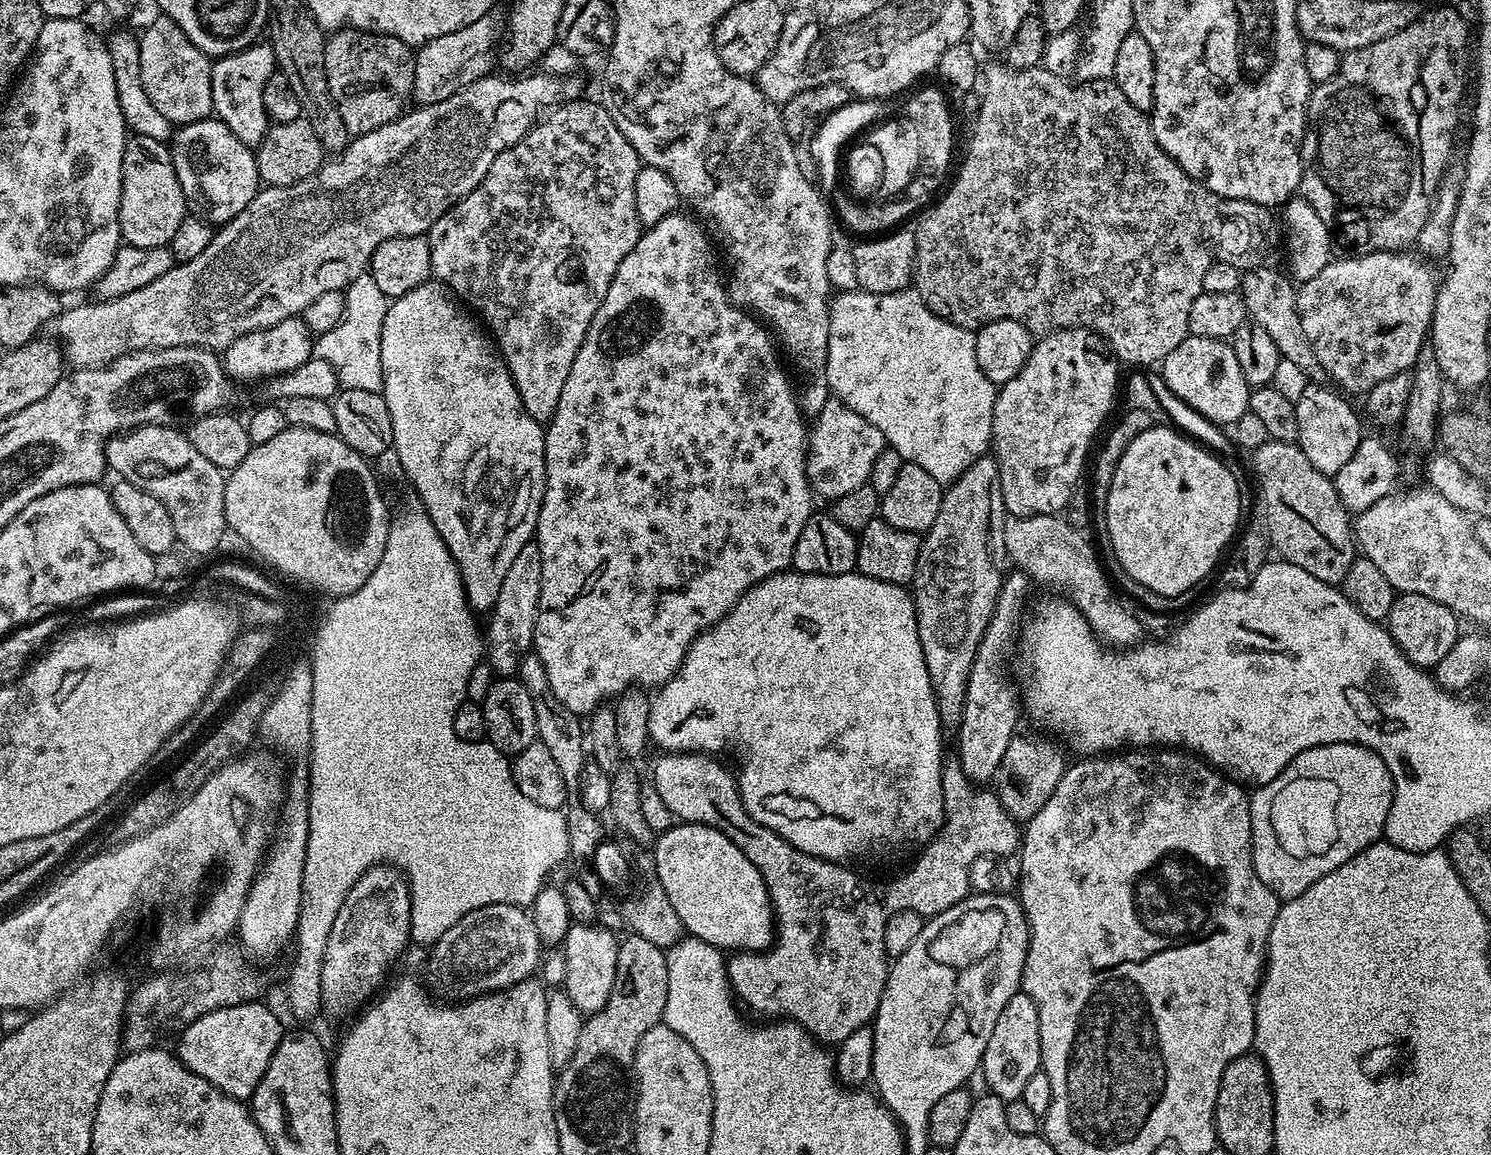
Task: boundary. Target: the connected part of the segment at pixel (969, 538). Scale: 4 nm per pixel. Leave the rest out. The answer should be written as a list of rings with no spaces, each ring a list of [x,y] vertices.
[[[985,454],[978,457],[953,484],[944,488],[944,497],[942,506],[938,510],[938,518],[934,518],[934,526],[930,526],[928,531],[923,533],[920,541],[918,566],[910,588],[916,601],[918,638],[922,642],[926,670],[930,674],[940,722],[945,733],[955,734],[960,730],[962,710],[968,693],[970,670],[974,666],[974,658],[978,654],[982,634],[990,622],[996,599],[1000,593],[1002,573],[1005,571],[1004,564],[1006,565],[1005,519],[1000,471],[996,465],[996,457]]]

